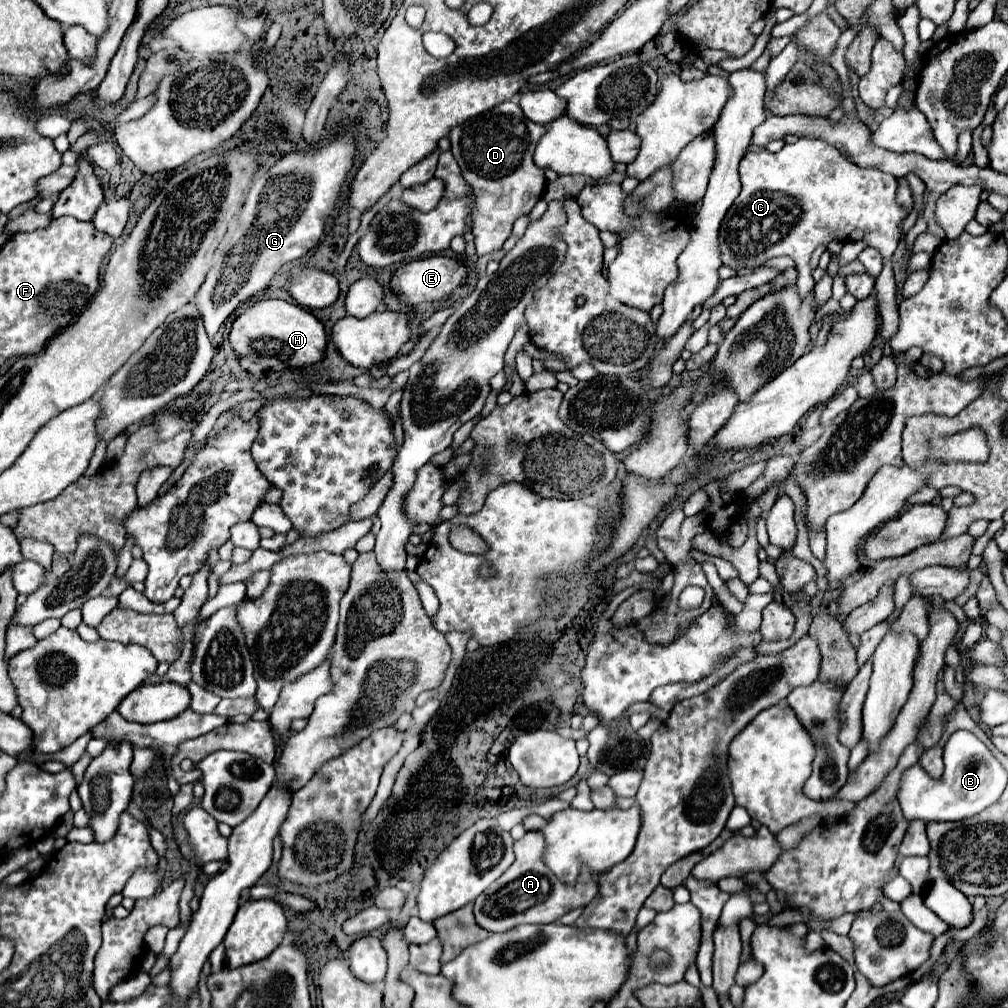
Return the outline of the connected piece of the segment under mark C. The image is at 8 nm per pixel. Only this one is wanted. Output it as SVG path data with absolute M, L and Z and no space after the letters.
M802 138L794 144L784 144L784 148L776 154L768 150L748 152L740 162L740 182L742 192L720 224L718 248L722 264L734 270L742 270L758 268L766 260L776 256L790 256L796 262L796 270L800 272L796 280L798 296L808 296L810 290L814 290L808 260L818 246L830 244L832 240L862 240L866 246L880 250L882 256L892 256L900 240L900 224L908 216L908 210L896 202L898 182L892 174L886 174L878 168L860 168L858 164L848 160L840 150L822 140Z

